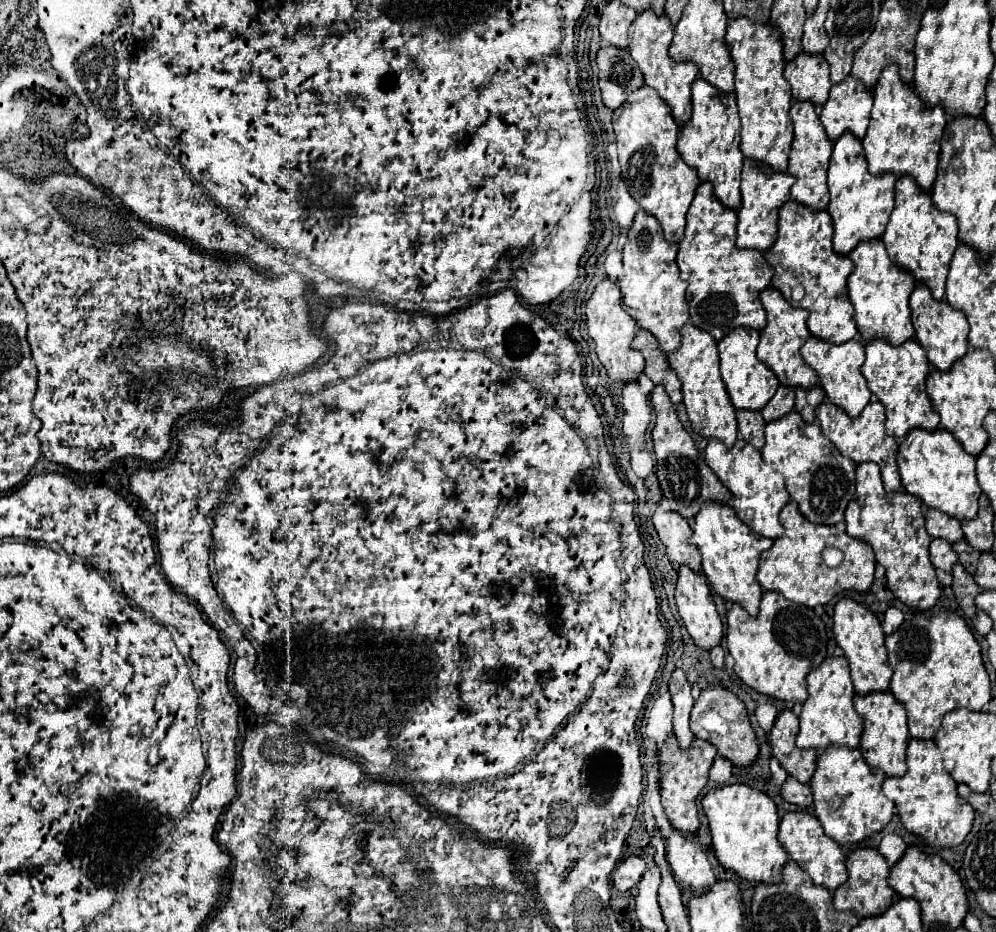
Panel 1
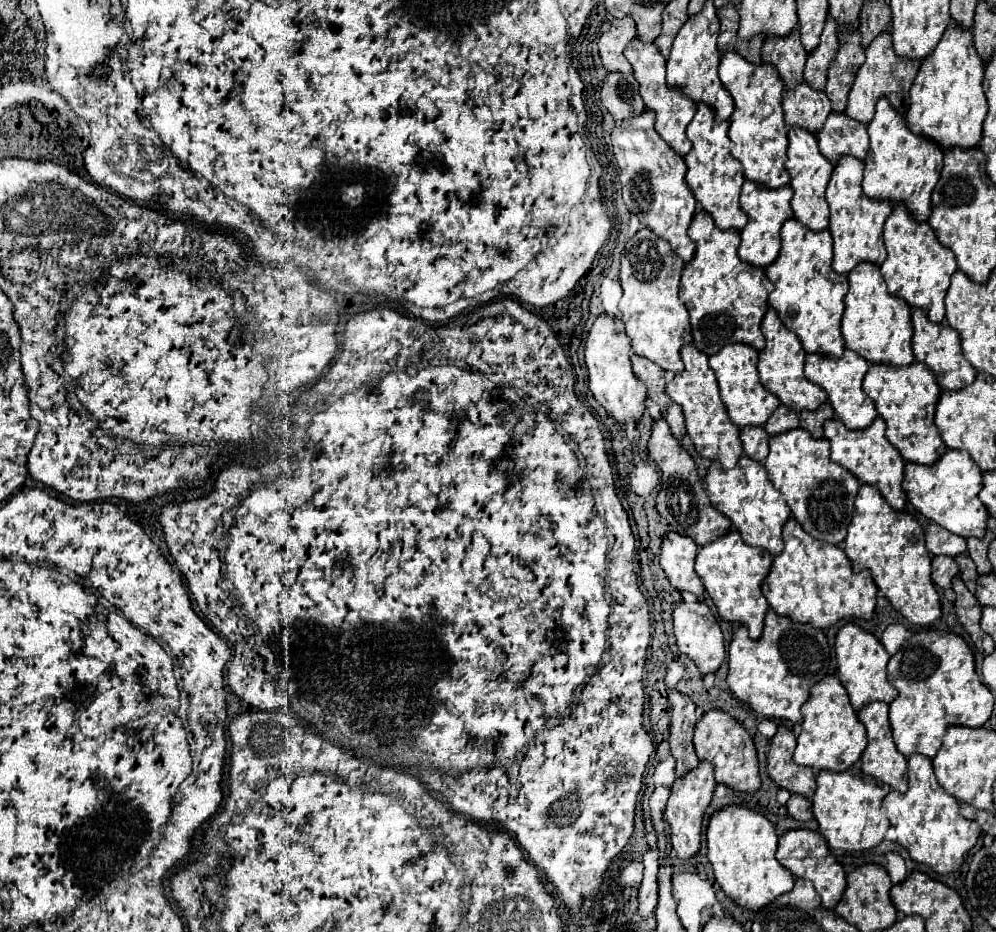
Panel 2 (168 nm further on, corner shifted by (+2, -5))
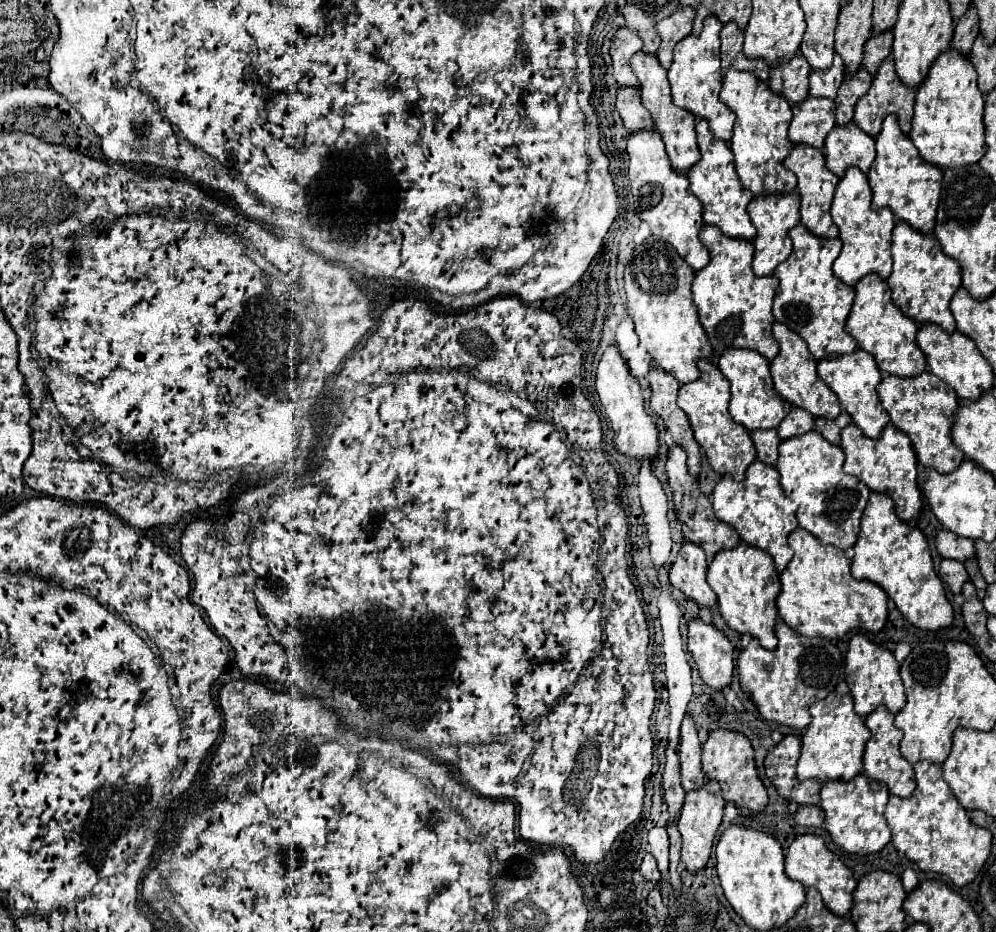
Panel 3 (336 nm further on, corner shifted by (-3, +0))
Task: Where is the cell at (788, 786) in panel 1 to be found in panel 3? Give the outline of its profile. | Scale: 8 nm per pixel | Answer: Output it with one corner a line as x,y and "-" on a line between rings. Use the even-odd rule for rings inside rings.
810,805
810,807
798,807
796,815
794,815
796,823
802,827
820,827
824,823
824,811
818,805

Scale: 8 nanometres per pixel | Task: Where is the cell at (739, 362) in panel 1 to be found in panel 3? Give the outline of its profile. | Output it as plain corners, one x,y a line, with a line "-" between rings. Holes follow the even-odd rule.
728,349
722,351
718,359
718,367
724,373
724,377
730,381
730,415
736,423
744,425
748,431
754,429
776,429
778,423
784,419
784,415
792,409
790,403
784,403
782,397
774,391
772,379
770,379
770,361
764,355
758,355
758,351
752,349

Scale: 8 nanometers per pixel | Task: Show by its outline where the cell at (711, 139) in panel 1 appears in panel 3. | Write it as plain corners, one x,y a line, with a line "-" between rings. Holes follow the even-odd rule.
702,119
696,123
696,135
698,135
698,147
702,153
702,159
688,169
686,177
690,181
690,193
694,193
696,199
702,201
704,207
704,221
708,225
716,225
722,229
728,237
742,237
742,239
754,239
756,231
750,223
746,205
752,201
752,193
742,187
742,181
738,179
736,167
734,167
734,153
730,151
728,143
722,143
722,139
714,139
710,135
710,129

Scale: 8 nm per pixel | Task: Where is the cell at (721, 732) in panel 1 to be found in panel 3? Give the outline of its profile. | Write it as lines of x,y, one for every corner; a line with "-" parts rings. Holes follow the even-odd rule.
728,729
710,731
704,747
702,747
702,771
710,779
718,779
722,787
722,795
726,801
732,801
738,807
750,807
752,811
762,811
768,803
766,787
758,777
754,765
754,749
746,735

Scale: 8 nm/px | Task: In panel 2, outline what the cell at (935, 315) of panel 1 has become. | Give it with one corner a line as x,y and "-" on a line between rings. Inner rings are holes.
919,308
913,310
913,352
917,362
923,362
931,372
935,372
937,384
943,390
959,390
969,386
977,372
975,368
969,364
969,360
965,360
963,352
961,352
961,336
949,328
949,324
933,324
925,312
921,312

